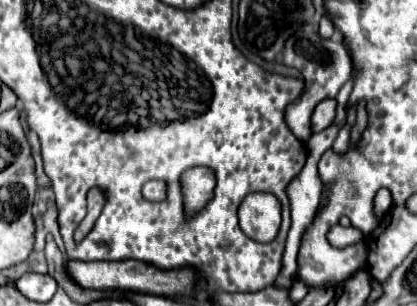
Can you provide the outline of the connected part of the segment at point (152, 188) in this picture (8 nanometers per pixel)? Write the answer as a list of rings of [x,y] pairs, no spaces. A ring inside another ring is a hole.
[[[150,180],[144,184],[142,188],[142,194],[146,200],[152,200],[152,202],[162,202],[168,194],[168,186],[164,184],[164,180]]]

